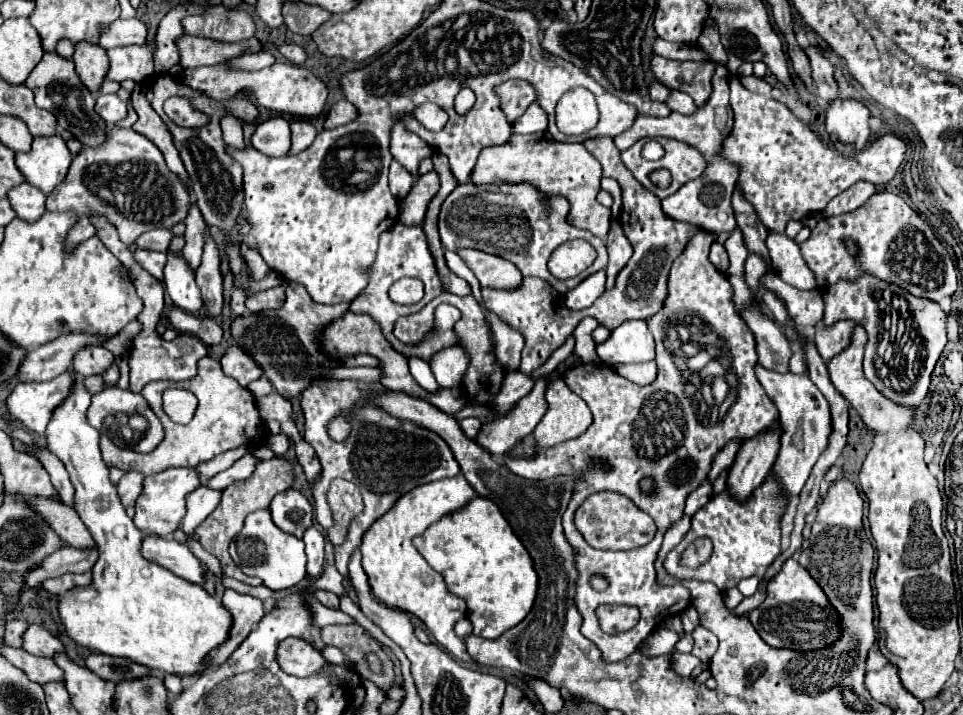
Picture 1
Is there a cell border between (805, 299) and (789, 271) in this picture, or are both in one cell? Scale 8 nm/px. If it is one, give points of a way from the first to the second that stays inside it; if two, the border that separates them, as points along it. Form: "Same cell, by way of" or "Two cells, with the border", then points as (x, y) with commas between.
Two cells, with the border (773, 271), (784, 282), (794, 288), (800, 290), (817, 289)

